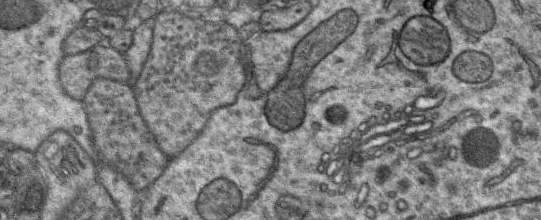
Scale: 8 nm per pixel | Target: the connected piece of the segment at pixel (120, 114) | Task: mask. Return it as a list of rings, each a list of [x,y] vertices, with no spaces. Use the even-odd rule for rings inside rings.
[[[96,78],[83,99],[92,139],[100,161],[121,173],[138,192],[147,188],[164,172],[169,158],[162,152],[143,120],[131,83]]]

